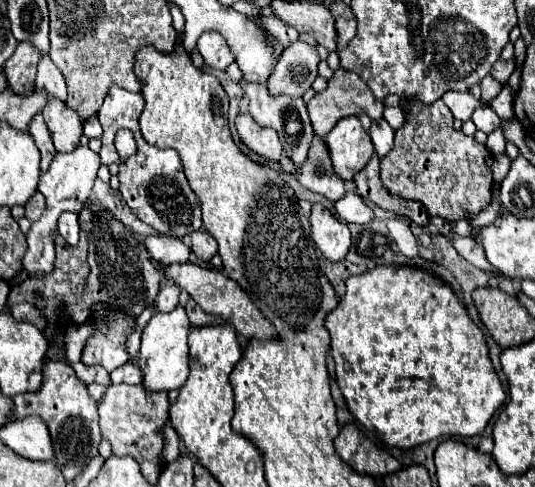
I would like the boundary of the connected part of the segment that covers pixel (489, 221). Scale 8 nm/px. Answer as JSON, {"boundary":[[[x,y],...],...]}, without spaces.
{"boundary":[[[495,193],[493,195],[493,205],[491,205],[491,209],[485,209],[485,211],[481,211],[479,215],[477,215],[477,219],[471,219],[471,229],[473,229],[473,233],[477,235],[479,233],[479,229],[483,229],[483,227],[489,227],[489,225],[493,225],[495,223],[495,219],[497,219],[497,211],[499,211],[499,195]]]}

